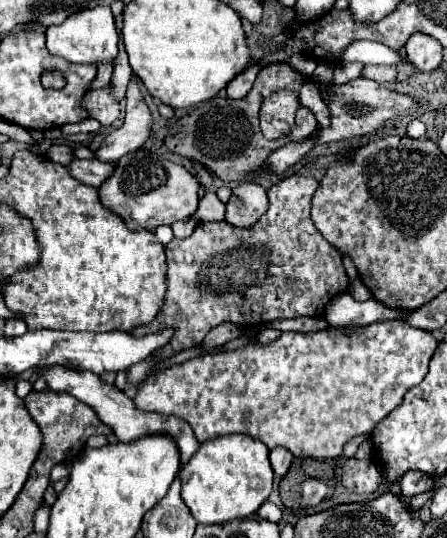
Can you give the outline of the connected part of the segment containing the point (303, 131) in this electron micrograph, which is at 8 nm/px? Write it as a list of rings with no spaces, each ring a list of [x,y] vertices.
[[[286,62],[268,64],[258,72],[254,88],[244,98],[230,100],[224,94],[220,94],[220,96],[214,96],[212,100],[200,104],[198,108],[194,108],[190,114],[182,116],[176,122],[178,124],[176,130],[172,132],[172,136],[166,138],[164,144],[170,148],[170,152],[176,152],[184,158],[192,158],[192,160],[202,162],[208,170],[212,170],[224,182],[244,180],[246,174],[260,168],[278,146],[284,146],[286,142],[302,142],[304,138],[310,138],[312,134],[318,132],[318,120],[312,114],[312,110],[306,106],[298,108],[295,126],[286,138],[272,142],[272,140],[266,140],[260,132],[258,114],[260,114],[260,106],[264,104],[264,100],[282,88],[290,88],[292,92],[300,92],[302,86],[308,82],[312,82],[312,80],[308,76],[302,76],[300,72],[296,72]]]

